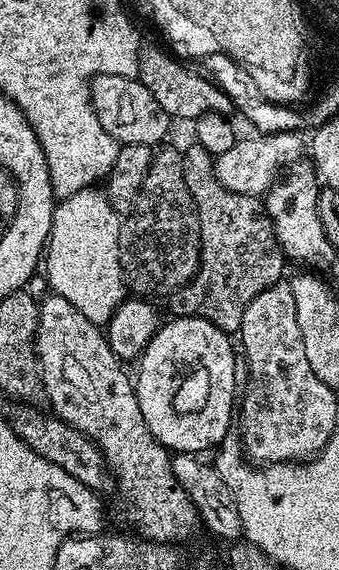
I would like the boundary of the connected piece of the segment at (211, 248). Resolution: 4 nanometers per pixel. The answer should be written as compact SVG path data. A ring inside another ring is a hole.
M191 145L182 151L184 165L184 185L188 185L188 193L192 193L194 207L198 211L200 221L200 241L202 242L202 256L198 262L198 271L178 291L168 297L171 316L187 315L200 317L204 321L212 321L221 331L238 333L242 330L244 309L248 309L250 302L267 287L279 282L283 278L282 266L287 266L288 260L278 244L276 229L266 212L266 204L259 196L232 193L220 185L214 172L215 156L208 153L208 149Z

